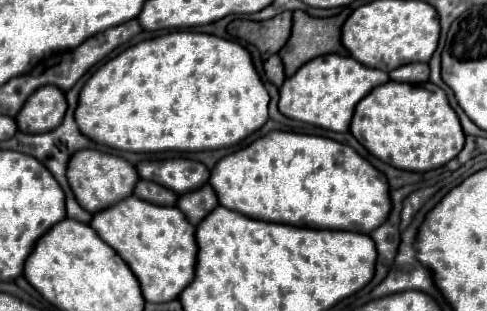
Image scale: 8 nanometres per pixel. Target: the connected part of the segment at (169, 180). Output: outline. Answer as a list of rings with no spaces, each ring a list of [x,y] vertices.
[[[165,159],[165,161],[141,161],[137,165],[139,177],[161,183],[163,187],[175,191],[177,195],[185,191],[195,191],[201,183],[209,181],[209,169],[191,159]]]

